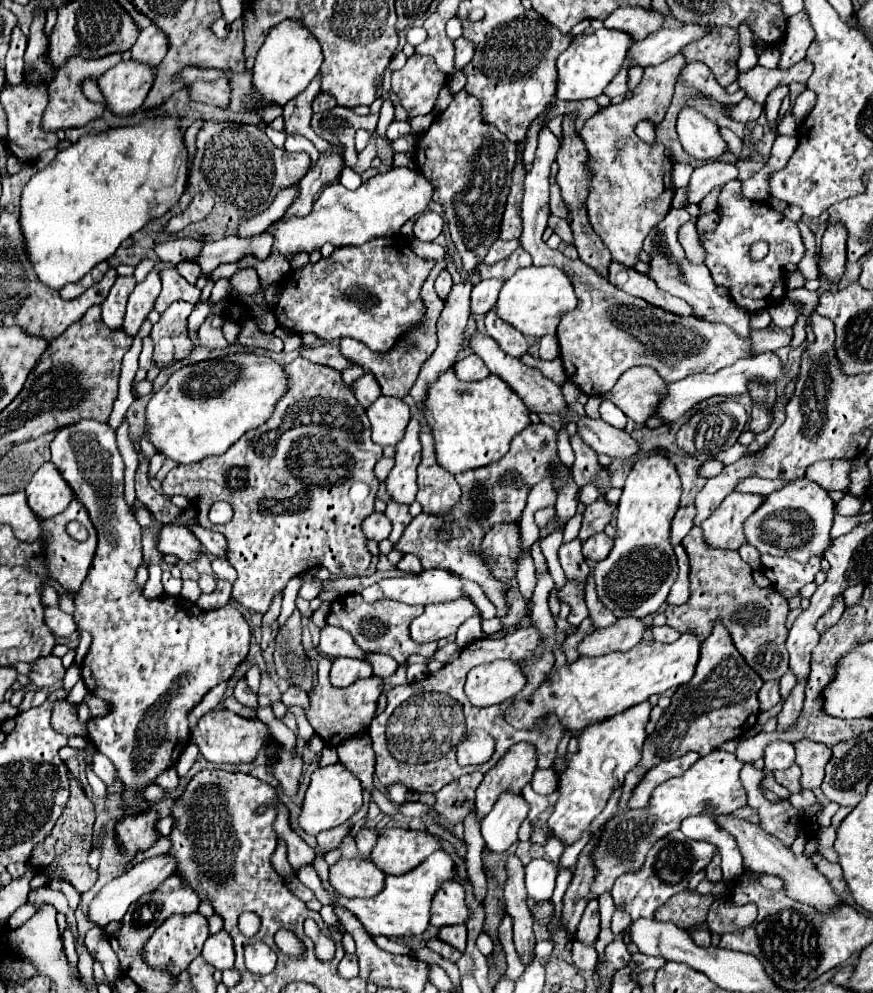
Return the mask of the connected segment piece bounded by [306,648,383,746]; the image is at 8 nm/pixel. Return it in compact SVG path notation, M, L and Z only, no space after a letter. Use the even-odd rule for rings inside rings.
M315 648L306 650L306 654L309 659L315 659L318 664L318 682L317 686L313 688L313 694L311 694L311 708L307 710L307 718L309 718L309 724L315 728L315 734L321 736L323 742L329 744L329 746L337 746L351 736L365 734L367 728L369 728L369 722L375 716L377 700L383 692L383 678L379 678L379 676L359 678L351 686L337 688L329 682L332 662L325 656L321 656Z

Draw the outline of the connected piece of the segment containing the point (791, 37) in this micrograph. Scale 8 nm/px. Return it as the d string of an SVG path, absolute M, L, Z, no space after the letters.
M803 12L787 18L787 30L785 30L785 46L779 68L791 68L799 60L805 58L805 52L809 44L813 42L813 28Z

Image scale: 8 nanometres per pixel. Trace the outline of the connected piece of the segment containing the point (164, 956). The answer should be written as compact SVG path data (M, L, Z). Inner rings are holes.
M193 912L193 914L171 914L155 930L155 934L149 938L149 942L145 944L143 956L145 956L147 964L151 964L155 968L171 968L173 974L179 974L199 956L207 936L209 936L207 918L201 916L199 912Z

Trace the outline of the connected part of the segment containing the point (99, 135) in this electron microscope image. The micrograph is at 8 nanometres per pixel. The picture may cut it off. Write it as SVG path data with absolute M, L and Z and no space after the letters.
M151 116L151 118L143 118L139 124L135 126L119 126L119 128L109 128L105 132L91 132L81 136L75 144L71 144L67 150L61 150L55 160L41 172L37 172L27 186L23 188L21 194L21 228L25 228L25 238L29 244L29 258L35 264L35 272L37 276L43 280L43 284L49 284L49 288L53 290L61 290L67 282L75 282L79 278L83 278L95 264L111 258L115 254L115 250L121 246L123 240L131 238L135 232L139 232L147 222L161 218L163 214L167 214L181 198L181 194L185 192L185 184L189 178L189 152L183 140L183 128L181 128L181 118L179 116Z

